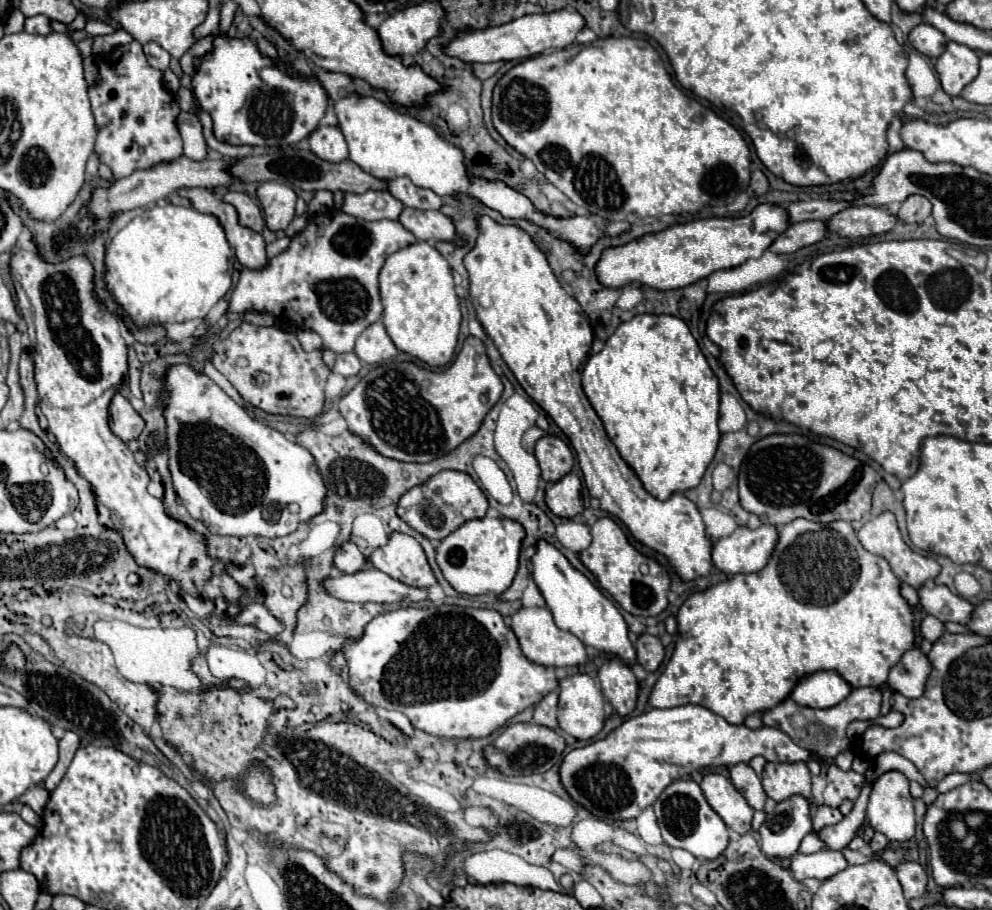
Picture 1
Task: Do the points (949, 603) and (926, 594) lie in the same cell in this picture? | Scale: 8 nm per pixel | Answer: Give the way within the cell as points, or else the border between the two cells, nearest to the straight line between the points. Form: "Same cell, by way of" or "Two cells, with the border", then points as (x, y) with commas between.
Same cell, by way of (946, 596)

